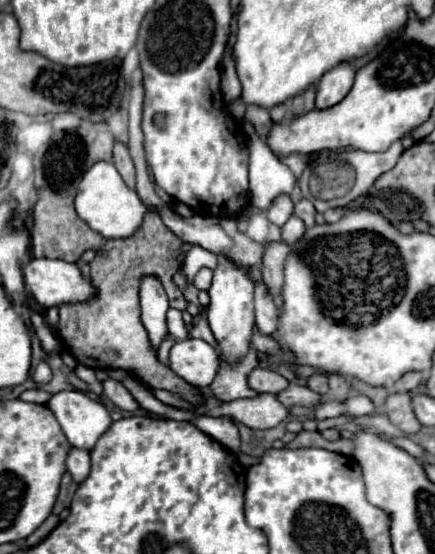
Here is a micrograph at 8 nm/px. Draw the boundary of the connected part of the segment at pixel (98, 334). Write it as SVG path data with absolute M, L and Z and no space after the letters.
M154 211L146 213L142 227L132 237L106 241L106 245L100 249L100 255L96 255L90 263L90 277L92 277L92 283L98 287L98 297L88 303L62 305L58 333L60 333L60 339L66 351L80 365L86 365L90 369L100 369L100 367L116 369L118 367L126 373L132 373L146 387L166 389L186 399L192 405L202 405L204 395L198 391L198 387L186 383L168 365L162 365L158 361L156 349L152 347L148 333L140 321L140 305L138 305L140 277L156 275L160 277L160 281L172 281L172 275L180 269L178 249L182 243L184 241L178 239L178 235L174 235L166 225L162 231L162 219Z

